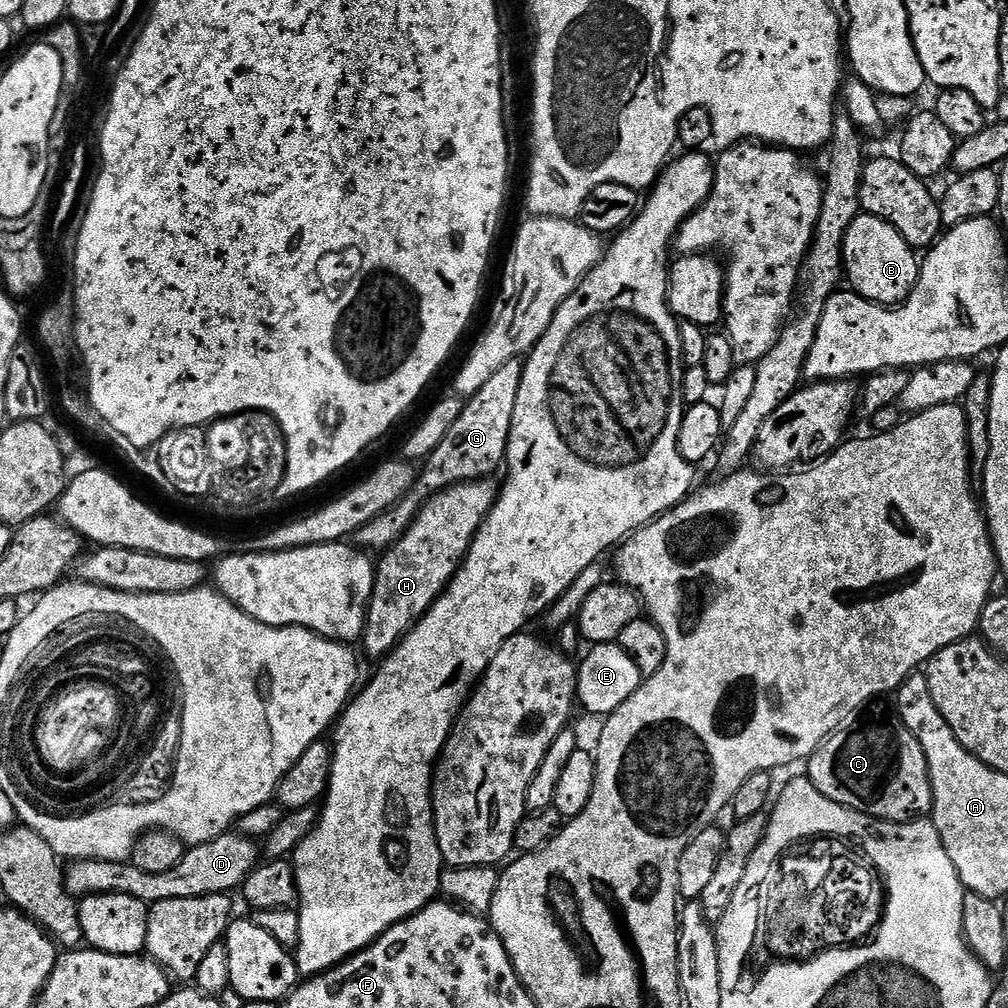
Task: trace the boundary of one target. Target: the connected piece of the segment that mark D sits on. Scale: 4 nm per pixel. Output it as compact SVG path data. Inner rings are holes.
M225 834L205 844L189 847L182 862L162 874L146 874L130 862L102 862L101 860L77 860L67 865L64 884L69 894L77 898L100 894L126 894L151 906L164 899L198 898L232 894L243 885L244 879L255 870L262 852L256 849L257 841L239 834Z

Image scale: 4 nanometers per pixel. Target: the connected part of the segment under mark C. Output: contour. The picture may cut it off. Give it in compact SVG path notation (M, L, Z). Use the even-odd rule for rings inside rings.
M869 707L859 718L853 719L847 726L833 732L812 753L806 764L808 779L826 798L847 808L853 808L855 812L872 816L875 820L907 822L927 817L932 811L932 787L926 754L922 754L918 738L914 738L914 734L906 730L895 707L871 708Z

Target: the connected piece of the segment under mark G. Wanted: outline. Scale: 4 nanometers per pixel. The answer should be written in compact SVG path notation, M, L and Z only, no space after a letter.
M519 359L506 362L506 366L502 366L502 370L498 370L498 374L494 374L478 394L467 397L458 422L450 426L450 434L446 434L446 438L442 438L438 447L423 461L422 471L414 485L415 495L427 497L445 488L453 488L455 484L491 477L492 471L505 463L514 402L518 402L518 386L523 373L524 366Z

